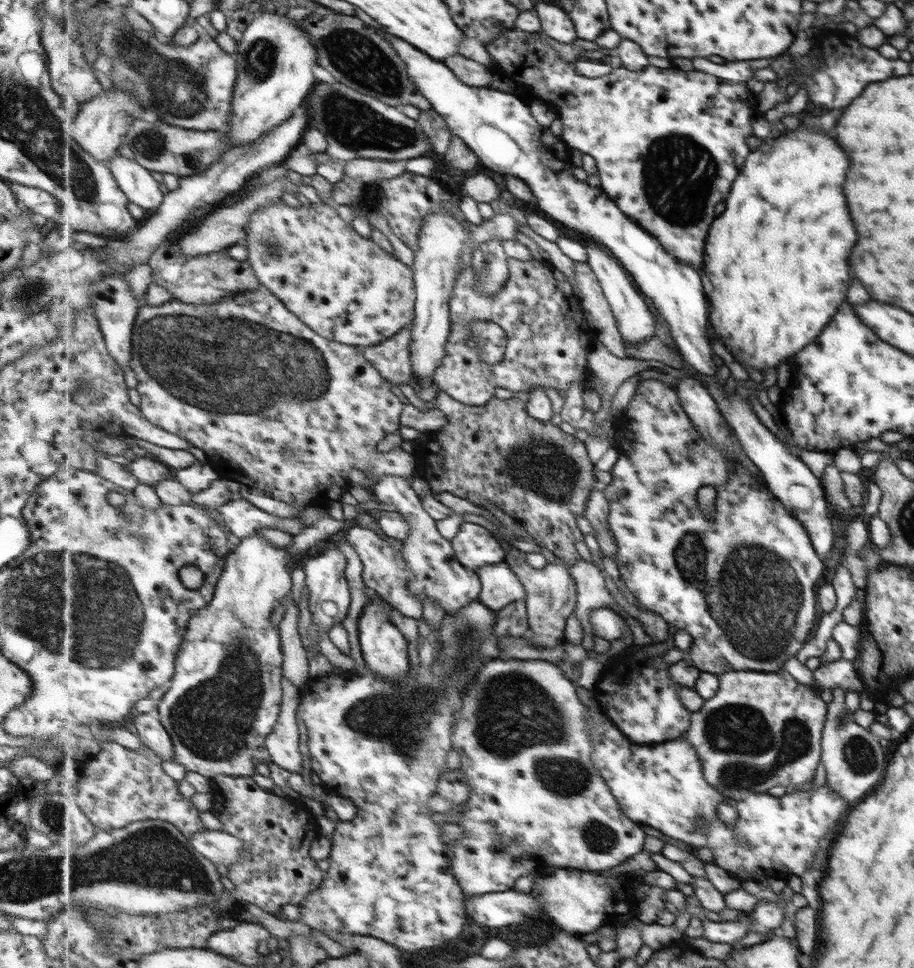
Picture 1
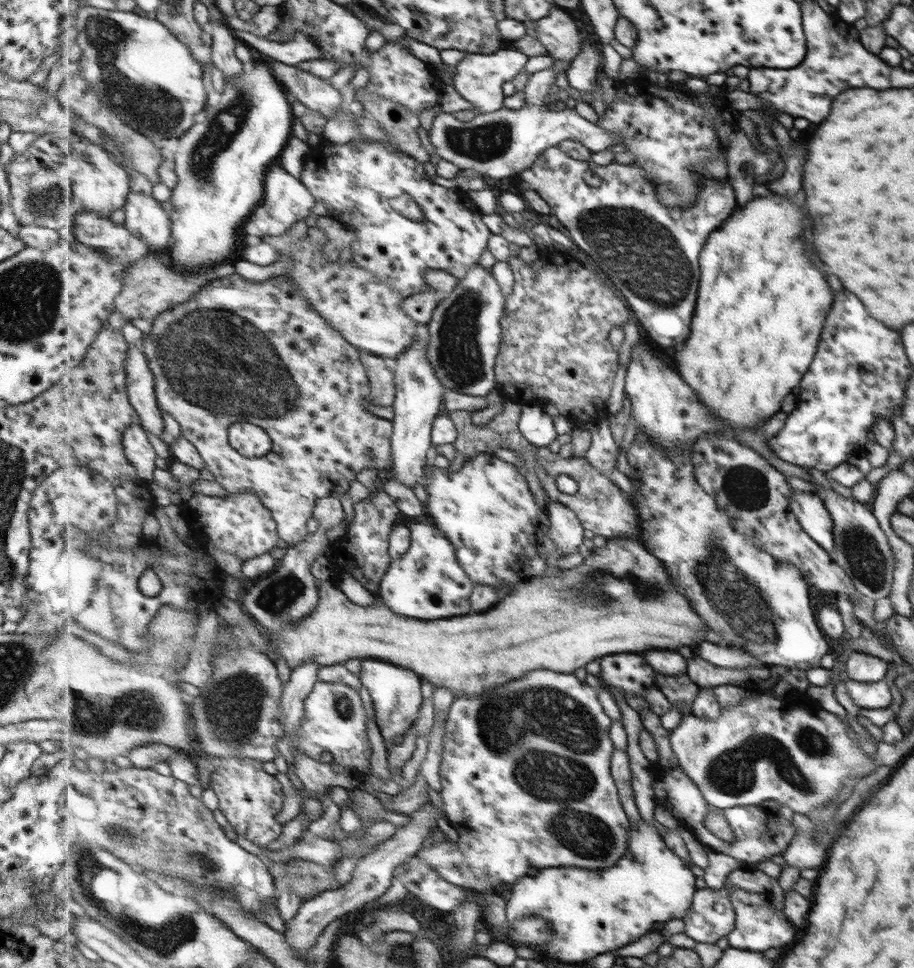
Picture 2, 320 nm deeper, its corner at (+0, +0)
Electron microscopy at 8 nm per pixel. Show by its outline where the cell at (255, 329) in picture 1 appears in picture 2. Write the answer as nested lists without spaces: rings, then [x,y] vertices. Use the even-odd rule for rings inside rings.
[[[236,272],[229,278],[221,278],[221,280],[215,280],[215,282],[205,285],[191,300],[162,312],[153,321],[153,328],[150,332],[143,334],[142,348],[147,360],[150,361],[152,372],[156,376],[156,396],[159,408],[163,412],[169,412],[179,422],[182,436],[196,446],[205,460],[205,469],[215,476],[215,480],[219,484],[222,484],[230,493],[253,491],[262,498],[263,504],[271,509],[274,519],[279,522],[281,539],[289,545],[299,543],[309,536],[307,524],[311,518],[314,518],[316,504],[323,497],[331,496],[332,492],[335,492],[335,488],[339,488],[339,480],[352,483],[355,475],[364,470],[374,470],[377,474],[382,475],[386,471],[392,473],[395,468],[392,452],[394,422],[375,416],[372,410],[375,400],[373,400],[370,377],[362,363],[361,350],[352,345],[341,332],[329,326],[325,319],[309,304],[306,296],[287,274],[259,282],[247,280]],[[243,421],[263,428],[271,436],[274,441],[271,453],[265,457],[251,460],[251,458],[243,457],[243,454],[234,448],[230,443],[230,428],[233,424]]]

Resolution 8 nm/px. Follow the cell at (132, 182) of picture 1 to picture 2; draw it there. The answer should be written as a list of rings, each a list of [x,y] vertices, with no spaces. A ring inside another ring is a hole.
[[[131,192],[125,206],[124,224],[144,240],[151,251],[165,252],[173,241],[170,214],[152,196]]]

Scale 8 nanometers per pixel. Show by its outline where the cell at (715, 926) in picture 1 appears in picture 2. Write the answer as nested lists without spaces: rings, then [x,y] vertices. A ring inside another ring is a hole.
[[[728,885],[728,899],[734,912],[733,929],[727,934],[730,948],[743,949],[751,952],[762,952],[769,948],[781,948],[793,938],[793,930],[785,915],[779,910],[771,910],[767,894],[751,894],[738,887]]]

